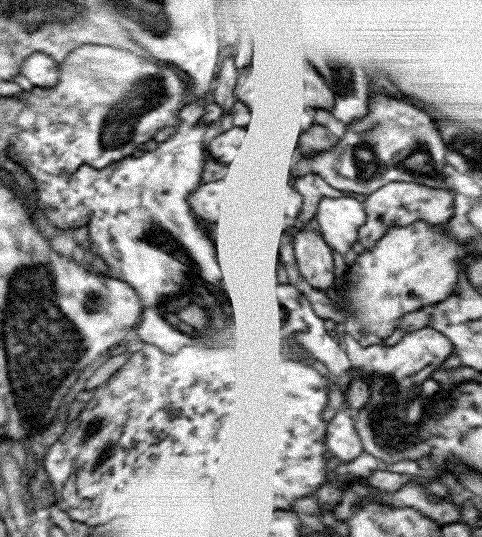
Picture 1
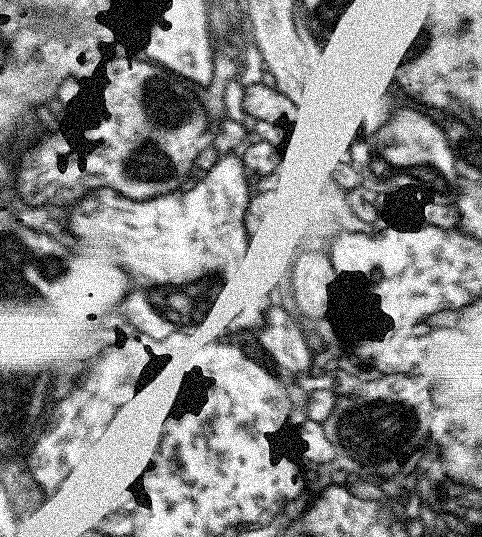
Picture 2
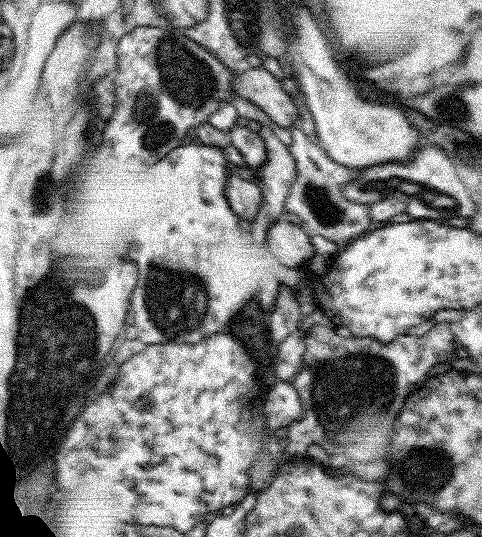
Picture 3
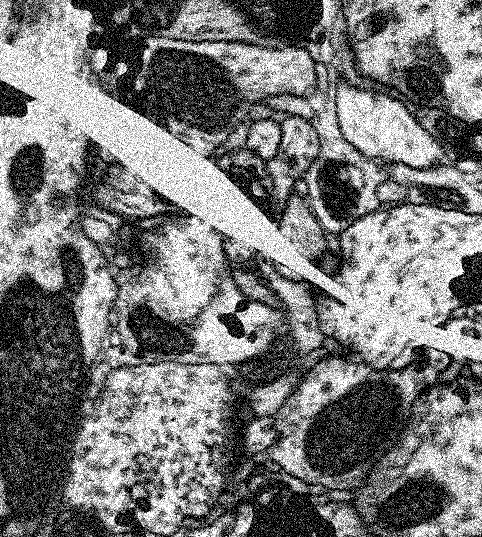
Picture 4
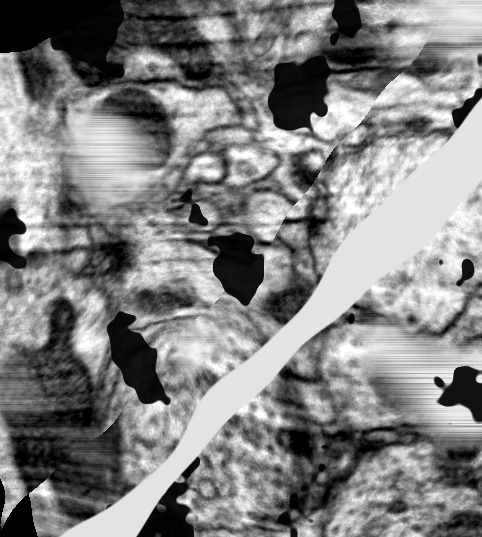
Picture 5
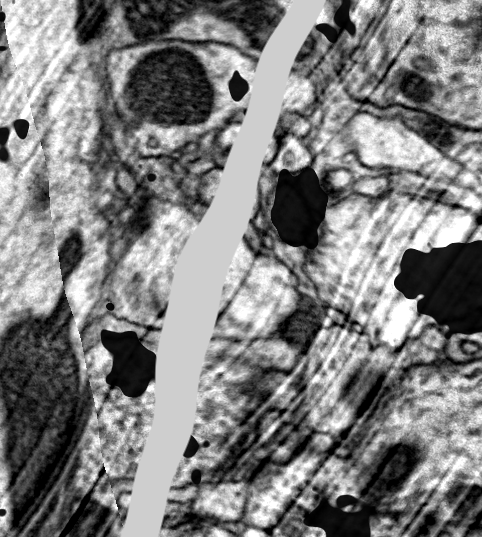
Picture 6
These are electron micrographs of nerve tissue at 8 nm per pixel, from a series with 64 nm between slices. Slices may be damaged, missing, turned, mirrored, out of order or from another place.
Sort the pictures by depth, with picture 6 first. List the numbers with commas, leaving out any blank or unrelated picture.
6, 5, 4, 3, 2, 1

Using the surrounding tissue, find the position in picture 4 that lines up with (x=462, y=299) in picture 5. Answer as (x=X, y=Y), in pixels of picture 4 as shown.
(x=443, y=316)

